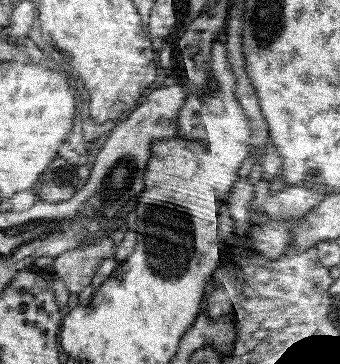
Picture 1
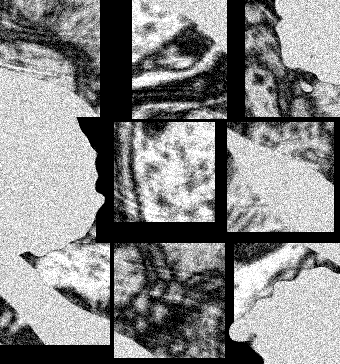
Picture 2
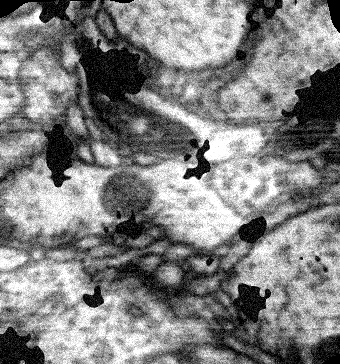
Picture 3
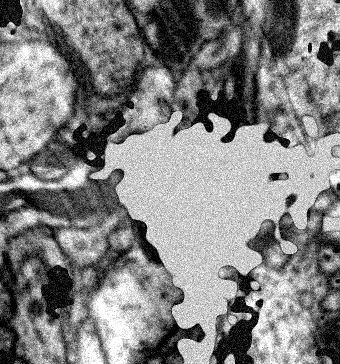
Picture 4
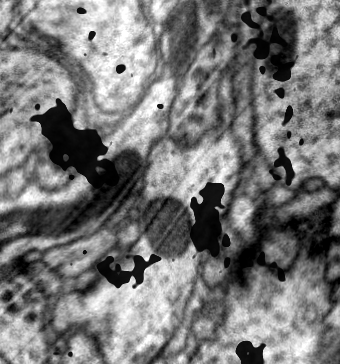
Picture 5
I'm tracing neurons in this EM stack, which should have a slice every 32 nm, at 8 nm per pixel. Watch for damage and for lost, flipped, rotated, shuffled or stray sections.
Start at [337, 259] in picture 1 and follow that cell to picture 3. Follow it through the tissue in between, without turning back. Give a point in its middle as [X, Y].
[168, 363]

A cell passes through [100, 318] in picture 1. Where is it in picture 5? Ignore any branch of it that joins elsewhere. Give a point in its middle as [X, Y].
[185, 188]

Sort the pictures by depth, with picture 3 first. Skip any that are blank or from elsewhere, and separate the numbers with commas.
3, 2, 4, 5, 1

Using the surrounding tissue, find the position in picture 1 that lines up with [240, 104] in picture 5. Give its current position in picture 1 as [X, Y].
[238, 74]

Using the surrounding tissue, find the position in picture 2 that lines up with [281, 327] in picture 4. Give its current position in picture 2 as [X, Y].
[256, 227]

